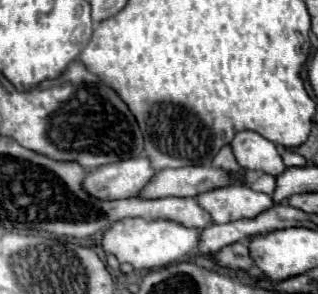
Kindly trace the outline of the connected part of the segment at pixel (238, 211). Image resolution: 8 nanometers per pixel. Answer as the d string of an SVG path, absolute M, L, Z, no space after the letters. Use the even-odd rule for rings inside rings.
M232 183L228 187L200 193L196 199L212 215L214 223L254 219L266 209L274 207L270 195L252 191L248 185L240 185L240 183Z

